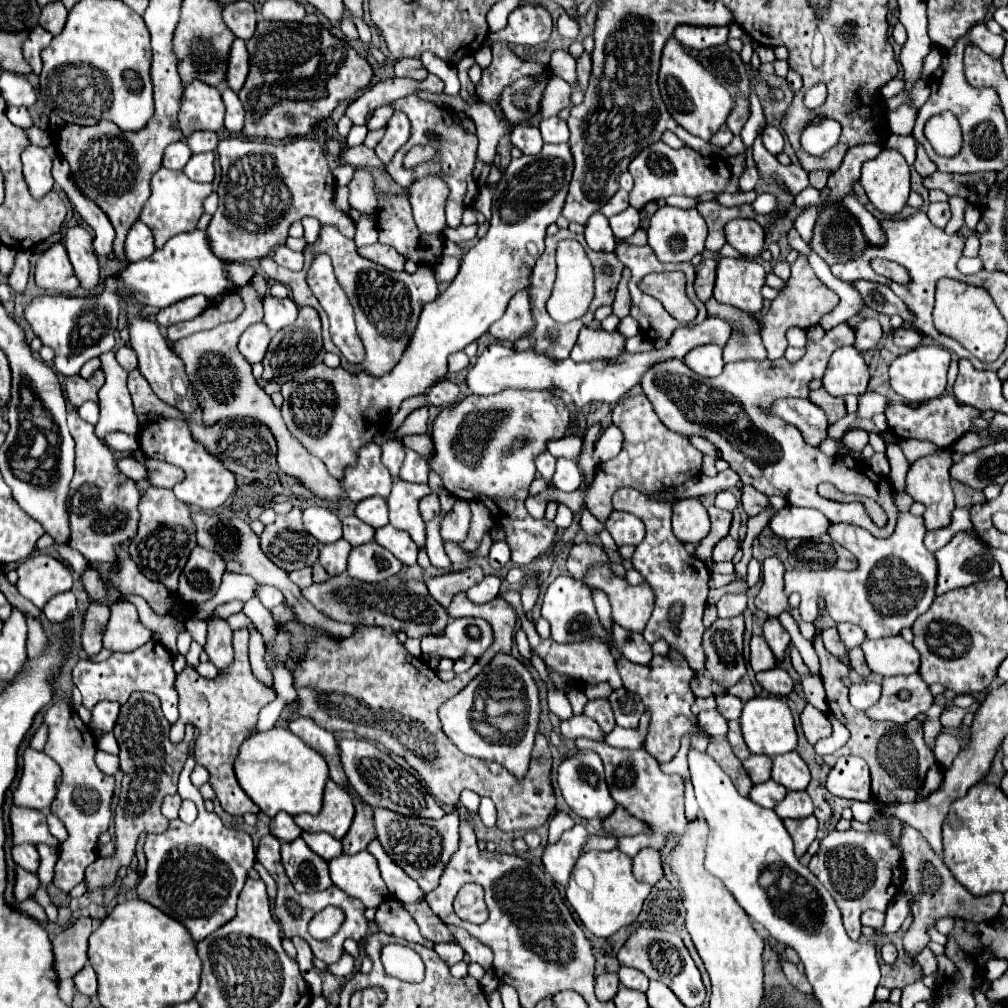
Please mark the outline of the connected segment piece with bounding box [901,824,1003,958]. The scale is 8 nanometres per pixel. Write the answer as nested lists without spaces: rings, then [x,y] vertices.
[[[905,824],[903,836],[901,836],[901,866],[903,866],[903,888],[913,896],[913,924],[903,936],[903,948],[909,958],[917,958],[917,954],[929,944],[927,930],[935,926],[939,918],[963,918],[969,922],[991,922],[999,914],[999,908],[1003,904],[1003,894],[993,896],[969,896],[961,884],[953,880],[953,874],[945,868],[943,860],[929,848],[927,840],[915,830]]]

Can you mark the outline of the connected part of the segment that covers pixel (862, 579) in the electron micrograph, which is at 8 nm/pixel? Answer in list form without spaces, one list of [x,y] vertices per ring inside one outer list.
[[[899,512],[895,532],[885,540],[879,540],[865,528],[853,524],[833,524],[829,536],[833,536],[833,540],[857,558],[857,568],[851,572],[791,570],[785,572],[785,592],[801,594],[799,610],[805,622],[814,622],[815,614],[818,614],[819,598],[823,598],[827,614],[837,624],[853,622],[861,626],[871,640],[897,636],[903,628],[913,626],[917,616],[923,614],[935,600],[937,560],[923,546],[925,532],[923,518],[909,512]]]

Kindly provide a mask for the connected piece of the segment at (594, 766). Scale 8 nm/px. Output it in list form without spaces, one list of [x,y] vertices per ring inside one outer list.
[[[577,750],[573,756],[565,758],[559,766],[559,788],[561,788],[561,794],[565,798],[565,802],[569,804],[569,808],[585,818],[585,820],[593,820],[593,818],[607,818],[613,810],[615,810],[615,802],[609,794],[609,788],[607,788],[607,782],[603,778],[603,764],[601,764],[601,758],[591,752],[591,750]]]

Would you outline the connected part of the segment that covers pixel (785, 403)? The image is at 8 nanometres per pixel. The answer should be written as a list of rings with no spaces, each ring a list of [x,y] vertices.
[[[779,398],[771,404],[771,412],[787,424],[793,424],[803,434],[805,442],[813,448],[817,448],[827,438],[827,416],[811,400]]]

